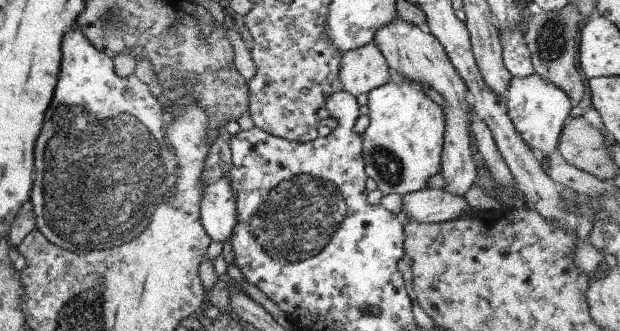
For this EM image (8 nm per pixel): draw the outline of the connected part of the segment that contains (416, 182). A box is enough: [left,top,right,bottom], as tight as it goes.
[363,76,445,195]

